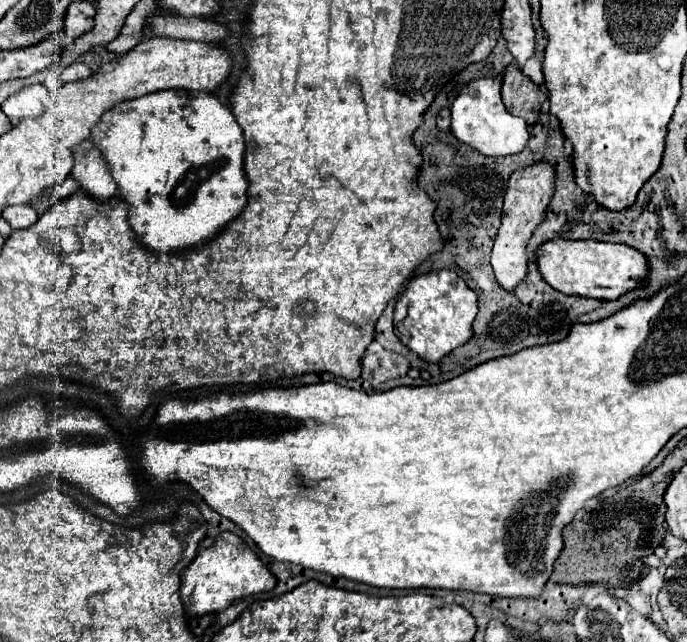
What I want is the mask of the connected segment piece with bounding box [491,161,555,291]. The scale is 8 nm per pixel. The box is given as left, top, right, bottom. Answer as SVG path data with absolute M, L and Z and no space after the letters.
M537 161L531 167L519 169L509 179L509 189L505 193L503 211L501 211L501 227L495 237L495 245L491 251L491 267L495 271L497 283L505 291L515 291L521 279L527 275L527 243L533 235L533 229L543 221L543 213L551 201L555 183L555 169L551 163Z

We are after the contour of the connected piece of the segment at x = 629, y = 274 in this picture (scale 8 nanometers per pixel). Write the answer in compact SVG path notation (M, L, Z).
M551 239L537 247L535 261L541 277L559 293L591 297L601 301L621 297L623 293L643 285L647 277L647 259L643 257L643 253L631 249L629 245L613 245L585 239Z

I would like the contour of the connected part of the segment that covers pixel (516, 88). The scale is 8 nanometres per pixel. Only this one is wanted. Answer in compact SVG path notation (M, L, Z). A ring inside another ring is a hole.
M517 65L505 67L501 95L507 111L511 115L523 117L529 125L537 121L541 103L547 101L547 93L539 85L535 85L527 75L523 75Z

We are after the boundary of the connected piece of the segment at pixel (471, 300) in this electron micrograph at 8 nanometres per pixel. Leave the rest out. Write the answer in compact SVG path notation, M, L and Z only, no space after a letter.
M431 271L413 277L395 305L395 333L421 359L441 361L455 347L473 337L471 323L477 315L477 295L455 271Z

